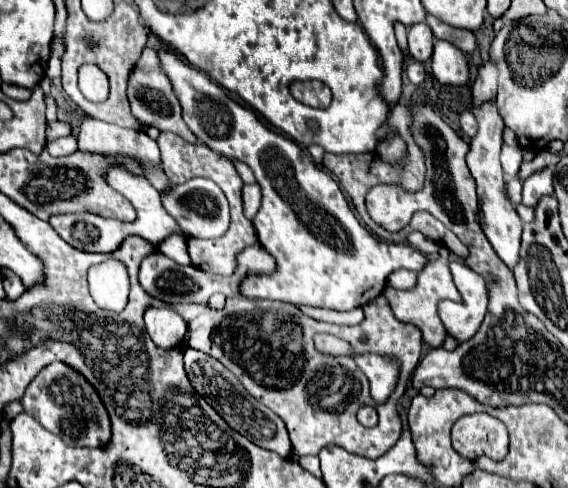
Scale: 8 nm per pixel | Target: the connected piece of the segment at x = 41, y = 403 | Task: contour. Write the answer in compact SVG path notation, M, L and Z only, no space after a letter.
M61 361L41 369L19 401L23 409L29 409L29 415L33 415L45 429L59 435L67 445L103 447L111 441L111 419L99 393L79 371L73 367L69 369L69 365Z

